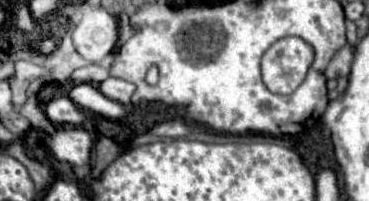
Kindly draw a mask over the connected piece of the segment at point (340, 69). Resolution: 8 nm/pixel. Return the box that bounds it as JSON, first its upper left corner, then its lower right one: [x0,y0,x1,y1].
[325,44,353,80]

